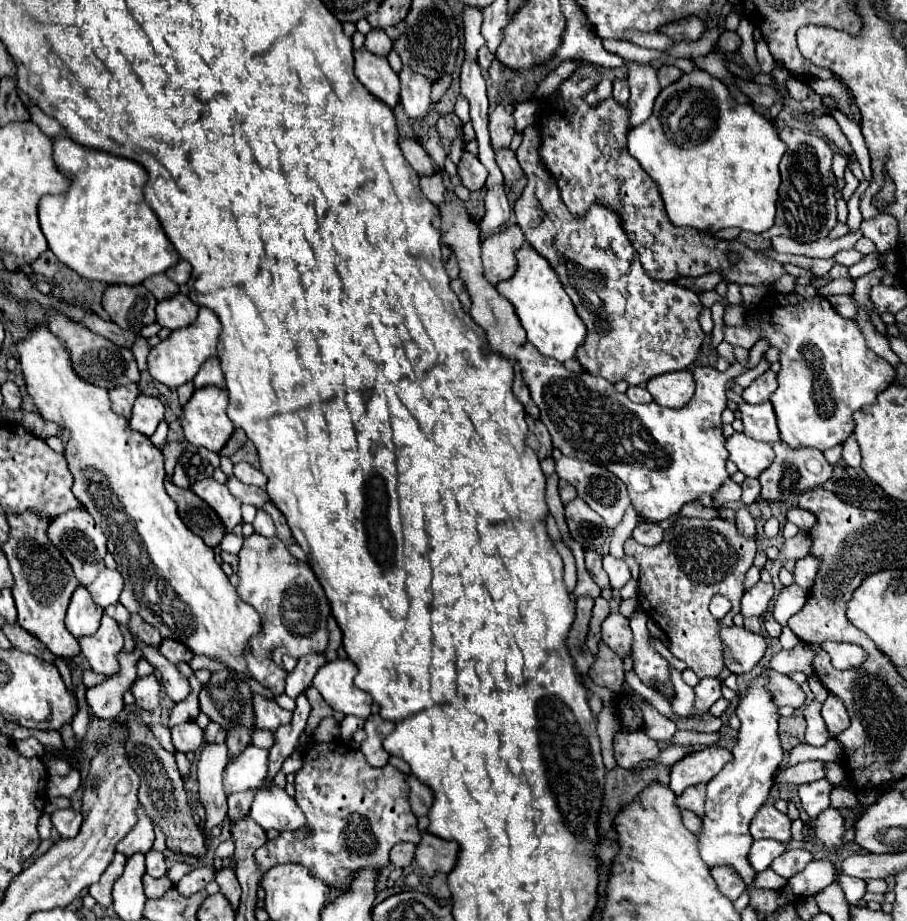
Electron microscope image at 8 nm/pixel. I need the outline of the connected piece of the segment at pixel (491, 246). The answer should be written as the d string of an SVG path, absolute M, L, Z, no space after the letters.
M508 226L502 232L488 236L482 242L482 264L484 276L492 282L504 282L516 274L518 260L516 252L524 244L524 234L520 226Z

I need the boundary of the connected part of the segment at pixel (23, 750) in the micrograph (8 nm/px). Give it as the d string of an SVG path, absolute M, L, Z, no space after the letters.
M24 738L24 740L18 740L16 742L16 748L18 748L18 752L22 754L22 756L38 756L38 758L42 758L44 756L44 746L36 740L36 738Z

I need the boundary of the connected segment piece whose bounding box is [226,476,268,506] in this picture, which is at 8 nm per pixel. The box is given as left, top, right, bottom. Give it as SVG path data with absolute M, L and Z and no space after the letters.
M228 476L226 486L228 486L228 490L230 490L240 502L244 502L244 504L262 506L262 504L268 500L268 494L266 494L262 488L244 484L244 482L240 482L236 476Z

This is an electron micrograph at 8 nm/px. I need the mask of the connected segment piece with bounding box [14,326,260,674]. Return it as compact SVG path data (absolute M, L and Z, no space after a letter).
M34 326L26 338L14 342L18 362L24 372L26 390L44 420L56 422L62 432L64 456L68 468L74 474L74 496L92 514L96 524L108 538L108 552L114 556L120 574L124 576L124 590L120 602L132 614L140 614L146 622L152 622L164 638L176 638L184 642L194 654L212 656L236 672L246 672L242 650L252 634L260 632L260 616L252 606L242 602L228 576L216 564L214 550L208 548L196 534L192 534L178 516L176 502L164 488L164 454L156 448L148 436L130 430L128 418L112 410L108 390L82 380L72 368L70 352L64 342L46 326Z

